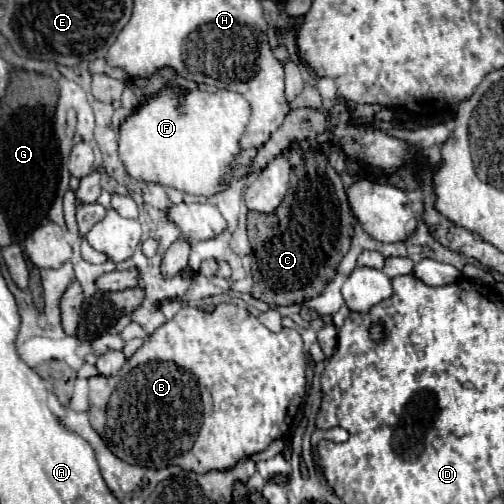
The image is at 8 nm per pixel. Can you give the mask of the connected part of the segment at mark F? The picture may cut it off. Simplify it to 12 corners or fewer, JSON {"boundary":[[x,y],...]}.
{"boundary":[[166,84],[120,124],[136,180],[226,188],[250,106]]}

